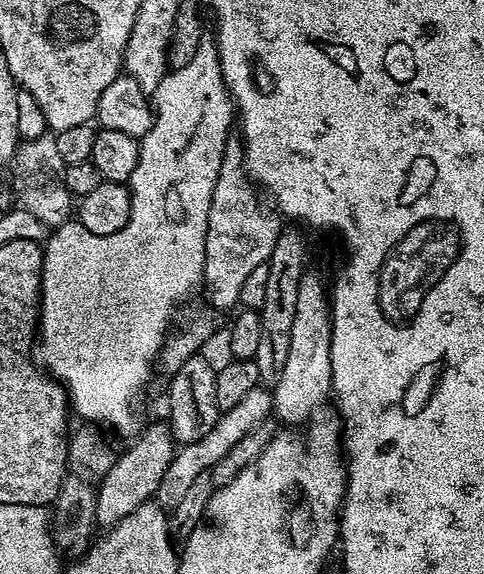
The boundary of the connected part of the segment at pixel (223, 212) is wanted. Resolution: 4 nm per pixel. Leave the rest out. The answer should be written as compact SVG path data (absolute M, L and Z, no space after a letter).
M229 141L224 148L218 184L214 184L214 196L210 200L210 216L206 224L202 291L204 290L209 304L213 306L213 311L228 310L232 305L235 307L239 303L239 293L246 276L259 266L265 265L274 252L282 222L271 209L264 210L259 197L261 198L261 195L257 187L244 169L243 141Z

